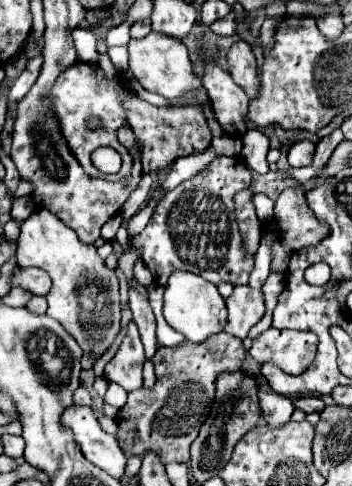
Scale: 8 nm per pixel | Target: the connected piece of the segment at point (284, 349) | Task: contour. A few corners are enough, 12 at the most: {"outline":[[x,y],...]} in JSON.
{"outline":[[270,327],[250,357],[300,375],[316,355],[318,337]]}

